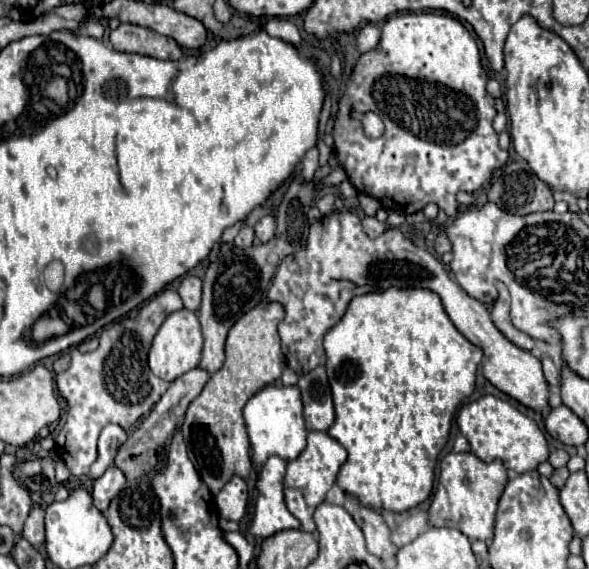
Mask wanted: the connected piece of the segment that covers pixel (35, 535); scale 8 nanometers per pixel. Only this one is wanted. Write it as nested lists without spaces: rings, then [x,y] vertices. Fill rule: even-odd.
[[[33,503],[31,511],[29,511],[29,517],[25,521],[25,527],[23,527],[23,537],[33,545],[33,547],[41,547],[41,543],[45,541],[45,527],[43,527],[43,517],[45,517],[45,511],[41,509],[39,503]]]

